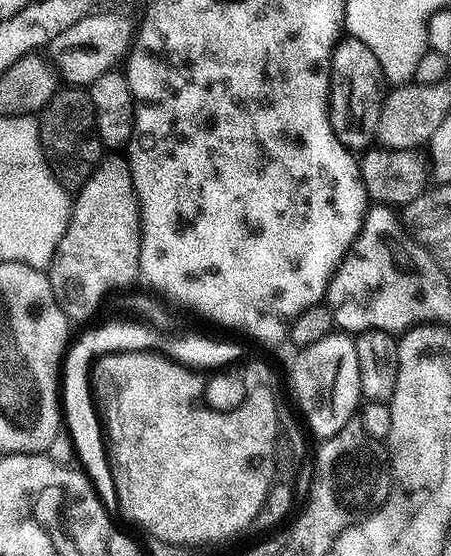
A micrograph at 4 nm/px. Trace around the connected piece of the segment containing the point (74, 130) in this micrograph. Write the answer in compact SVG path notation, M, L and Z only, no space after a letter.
M75 85L64 86L43 108L38 116L37 122L40 126L39 140L43 143L43 149L47 157L47 162L51 165L51 172L55 178L68 189L78 189L83 186L83 182L95 172L105 155L103 142L99 140L99 131L95 128L95 110L91 104L91 96L86 90Z

